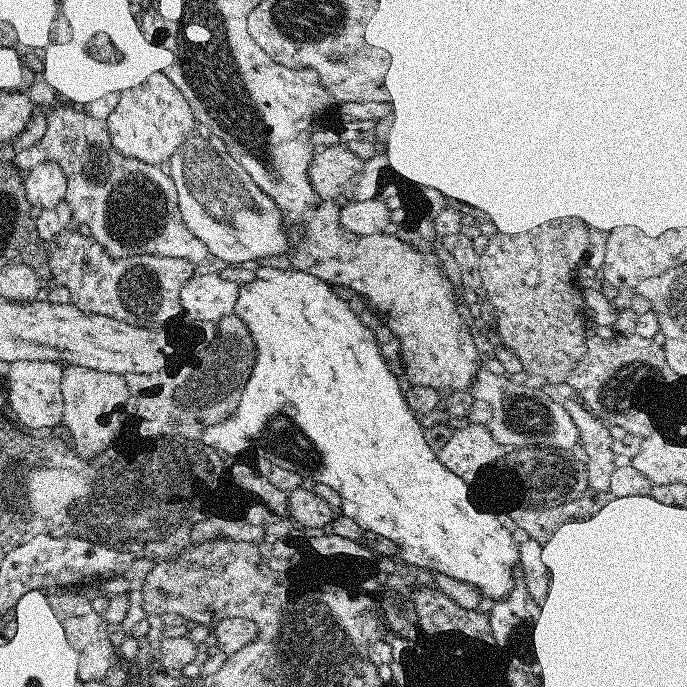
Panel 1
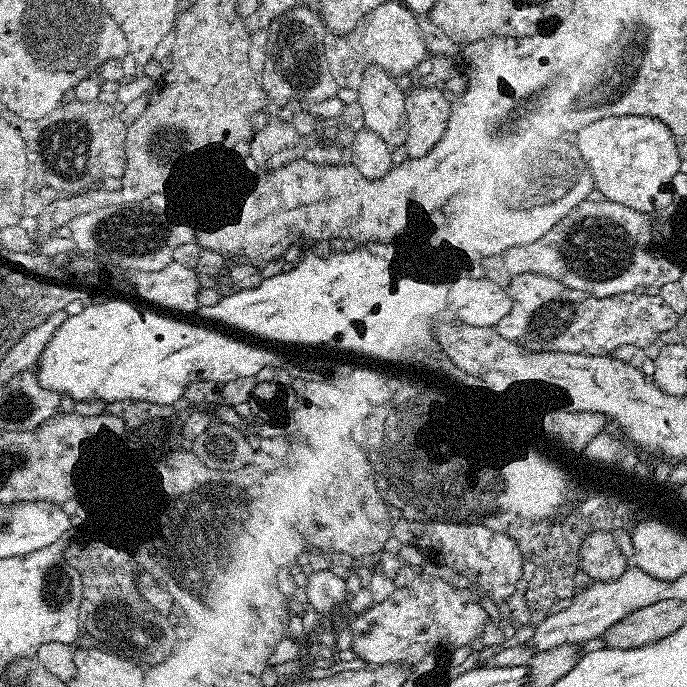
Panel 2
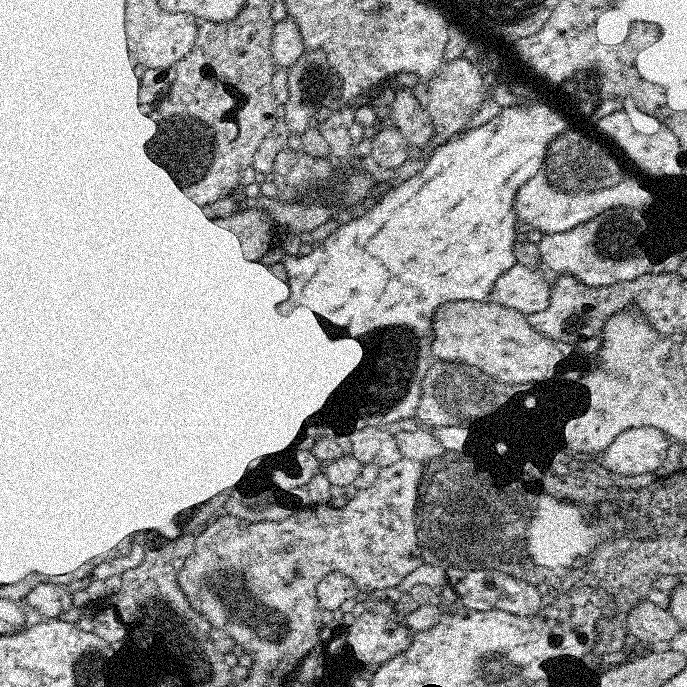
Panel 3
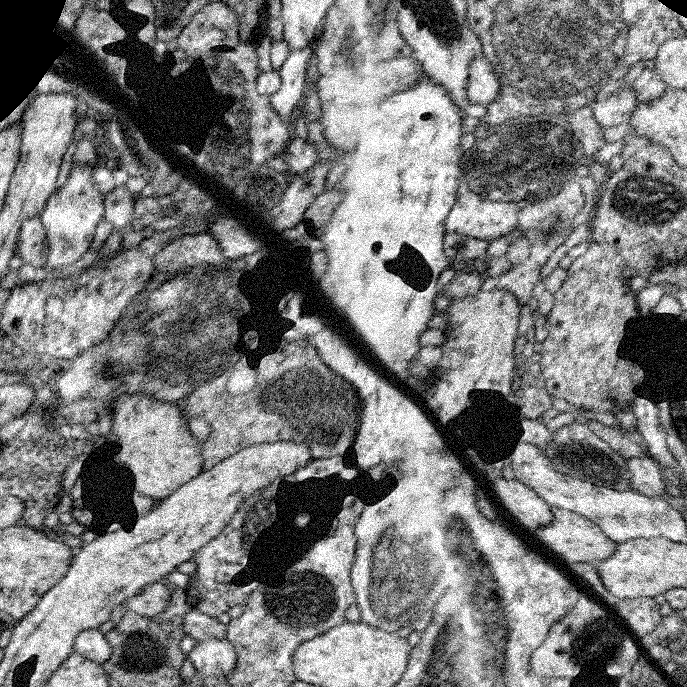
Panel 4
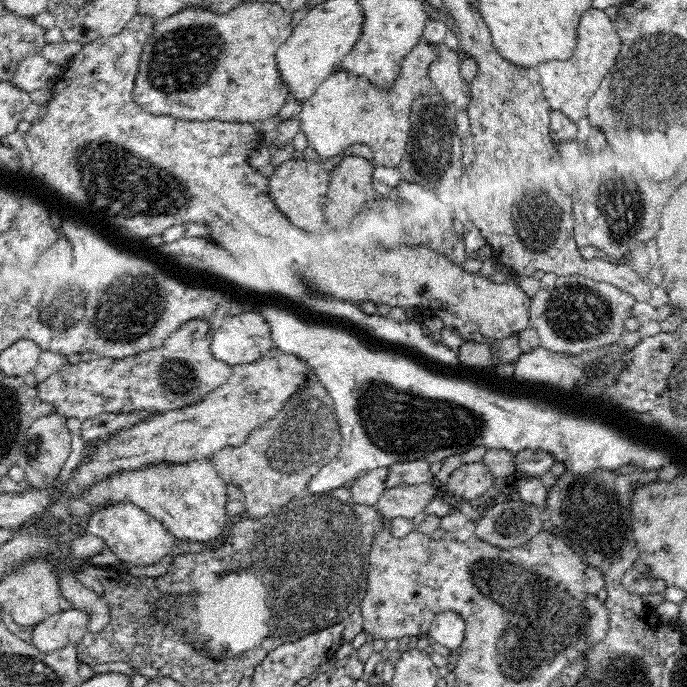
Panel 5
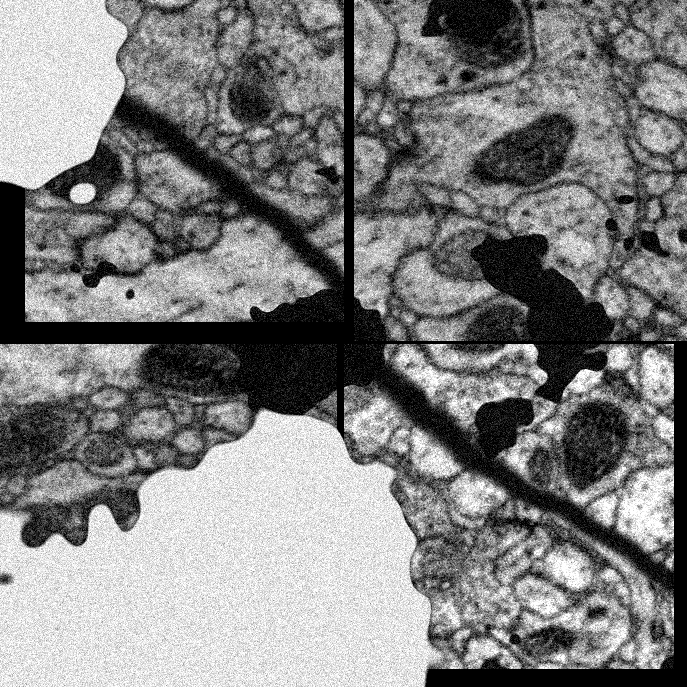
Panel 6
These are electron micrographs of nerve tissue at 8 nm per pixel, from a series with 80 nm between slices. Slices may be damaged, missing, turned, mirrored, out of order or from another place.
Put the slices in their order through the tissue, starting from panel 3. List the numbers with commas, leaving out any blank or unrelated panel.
3, 6, 5, 2, 1, 4

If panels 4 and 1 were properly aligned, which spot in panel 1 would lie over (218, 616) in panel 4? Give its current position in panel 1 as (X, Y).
(68, 226)

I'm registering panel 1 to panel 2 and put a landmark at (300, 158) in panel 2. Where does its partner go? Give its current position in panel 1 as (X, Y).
(428, 258)

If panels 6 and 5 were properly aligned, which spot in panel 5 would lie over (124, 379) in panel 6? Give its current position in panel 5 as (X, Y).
(513, 441)

